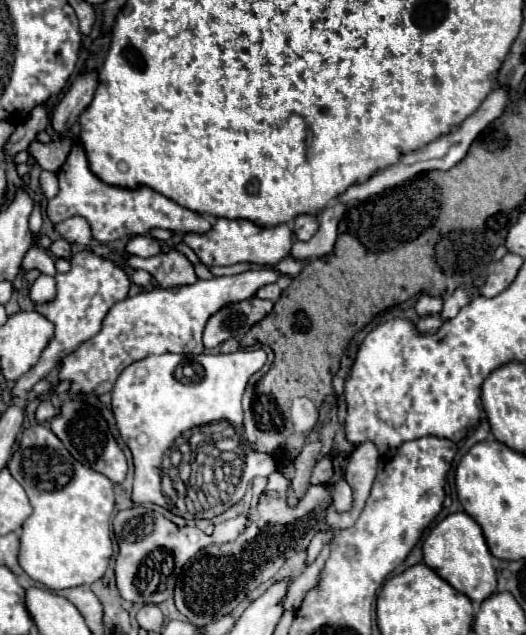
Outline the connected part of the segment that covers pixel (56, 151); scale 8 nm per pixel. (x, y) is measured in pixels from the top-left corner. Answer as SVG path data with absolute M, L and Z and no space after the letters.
M60 137L60 139L54 139L50 143L32 141L28 151L38 161L38 165L42 169L56 173L60 169L60 165L66 161L70 147L72 147L72 141L68 137Z

